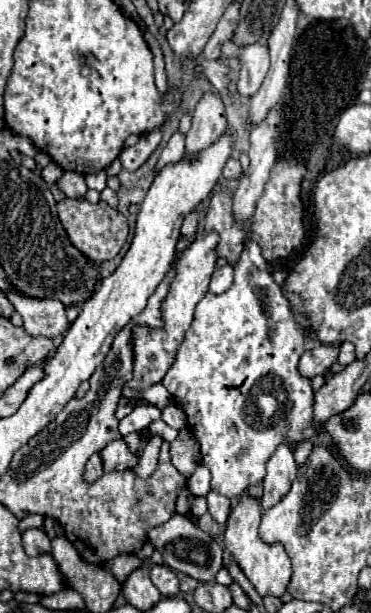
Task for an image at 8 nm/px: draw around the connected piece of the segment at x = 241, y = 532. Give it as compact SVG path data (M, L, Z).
M240 498L238 506L232 508L232 514L226 524L224 532L224 546L232 554L234 564L242 568L250 584L258 590L260 596L284 596L288 580L292 576L292 564L290 558L284 550L282 544L264 544L258 536L258 526L260 526L260 502L254 498Z

